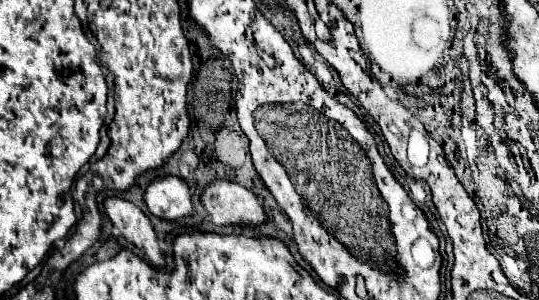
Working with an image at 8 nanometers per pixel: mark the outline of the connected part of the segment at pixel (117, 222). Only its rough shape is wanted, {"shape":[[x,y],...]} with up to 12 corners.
{"shape":[[106,197],[112,225],[152,265],[164,267],[150,219],[134,203]]}

